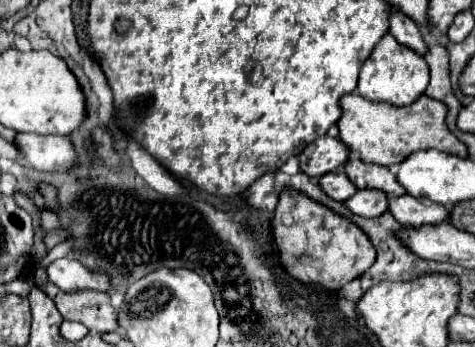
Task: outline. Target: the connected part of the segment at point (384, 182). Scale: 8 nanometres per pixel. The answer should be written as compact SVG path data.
M355 153L349 155L347 165L343 165L343 173L351 179L351 183L353 183L357 189L371 187L371 189L385 191L387 195L393 195L393 197L405 193L403 187L397 185L395 175L393 175L387 167L367 165L367 163L359 161L359 157L357 157Z

